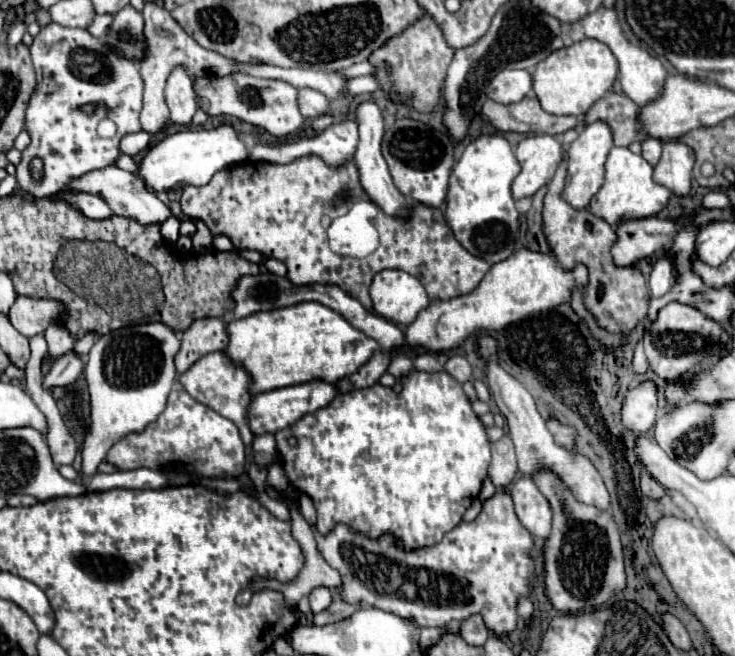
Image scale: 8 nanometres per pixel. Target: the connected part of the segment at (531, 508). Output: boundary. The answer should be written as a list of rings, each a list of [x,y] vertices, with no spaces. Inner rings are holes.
[[[519,476],[511,484],[511,496],[515,504],[515,512],[521,520],[521,524],[539,538],[547,538],[551,532],[551,518],[553,510],[549,508],[549,502],[545,496],[541,496],[537,484],[529,476]]]

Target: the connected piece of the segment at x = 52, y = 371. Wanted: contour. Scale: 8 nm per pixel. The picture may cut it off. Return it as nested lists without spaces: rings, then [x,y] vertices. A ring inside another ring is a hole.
[[[67,352],[61,358],[57,358],[49,368],[49,372],[43,376],[43,388],[51,390],[53,386],[67,386],[75,382],[81,372],[83,372],[83,360],[73,352]]]

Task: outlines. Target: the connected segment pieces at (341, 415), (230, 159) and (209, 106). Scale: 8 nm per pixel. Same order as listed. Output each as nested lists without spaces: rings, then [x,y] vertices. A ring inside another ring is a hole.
[[[411,370],[407,376],[403,376],[401,384],[403,384],[403,390],[399,396],[391,388],[381,386],[379,382],[373,384],[371,388],[353,390],[347,394],[337,394],[329,406],[325,406],[313,414],[303,416],[293,426],[279,430],[275,434],[277,450],[283,458],[283,468],[287,472],[287,478],[289,478],[291,486],[295,486],[299,492],[307,494],[313,500],[315,510],[317,510],[317,530],[321,534],[327,534],[335,524],[343,522],[343,524],[349,524],[353,530],[367,532],[369,536],[379,536],[383,532],[391,532],[401,540],[403,548],[433,546],[433,544],[439,544],[441,538],[463,520],[465,510],[479,496],[481,482],[487,476],[487,466],[491,462],[491,442],[489,442],[489,436],[485,432],[485,426],[481,424],[481,420],[473,412],[471,402],[463,392],[463,386],[457,380],[453,380],[453,376],[449,376],[447,372],[419,372],[419,370]],[[291,436],[295,436],[295,446],[289,442]]]
[[[219,124],[213,128],[197,128],[169,134],[161,142],[153,144],[139,164],[139,176],[145,180],[147,186],[151,186],[157,192],[175,190],[187,184],[203,186],[217,172],[247,158],[249,158],[249,148],[245,144],[243,134],[233,124]]]
[[[233,72],[229,76],[197,76],[193,88],[199,108],[209,116],[233,116],[267,130],[273,136],[289,136],[303,128],[305,118],[297,108],[297,88],[283,80],[265,80]]]

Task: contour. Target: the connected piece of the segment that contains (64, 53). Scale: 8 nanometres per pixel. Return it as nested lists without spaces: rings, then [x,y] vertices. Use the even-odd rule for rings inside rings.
[[[51,22],[33,38],[29,50],[37,72],[37,88],[29,100],[25,120],[25,130],[31,136],[31,144],[21,152],[15,178],[19,186],[31,192],[35,198],[51,198],[57,192],[71,190],[69,178],[85,176],[85,172],[95,172],[117,162],[121,156],[121,138],[141,132],[139,112],[143,108],[145,84],[135,60],[117,56],[117,52],[113,52],[105,40],[91,36],[83,28],[65,28]],[[87,104],[95,106],[91,114],[83,110]],[[103,114],[117,124],[117,134],[109,140],[97,136],[97,124]],[[35,156],[43,158],[45,164],[41,182],[35,182],[27,168]]]

